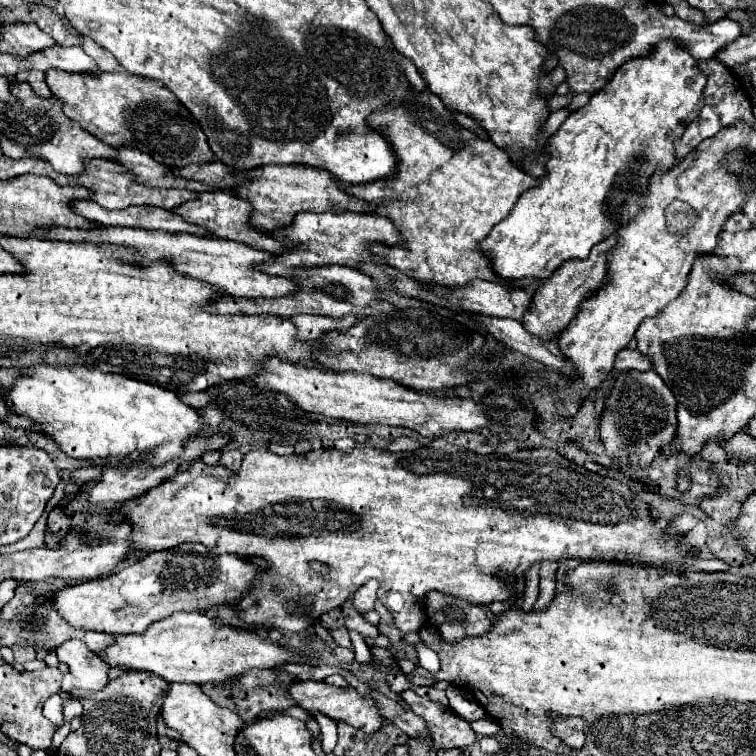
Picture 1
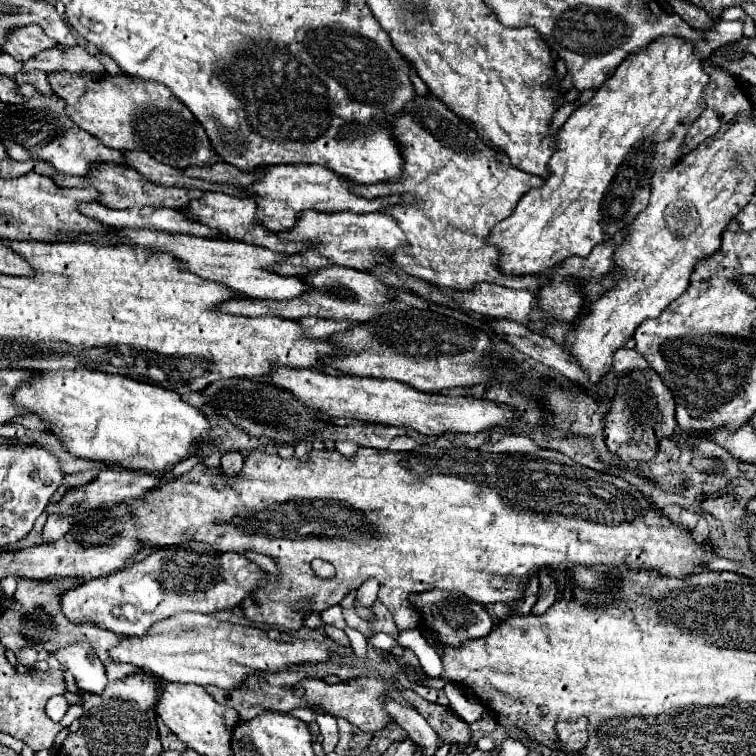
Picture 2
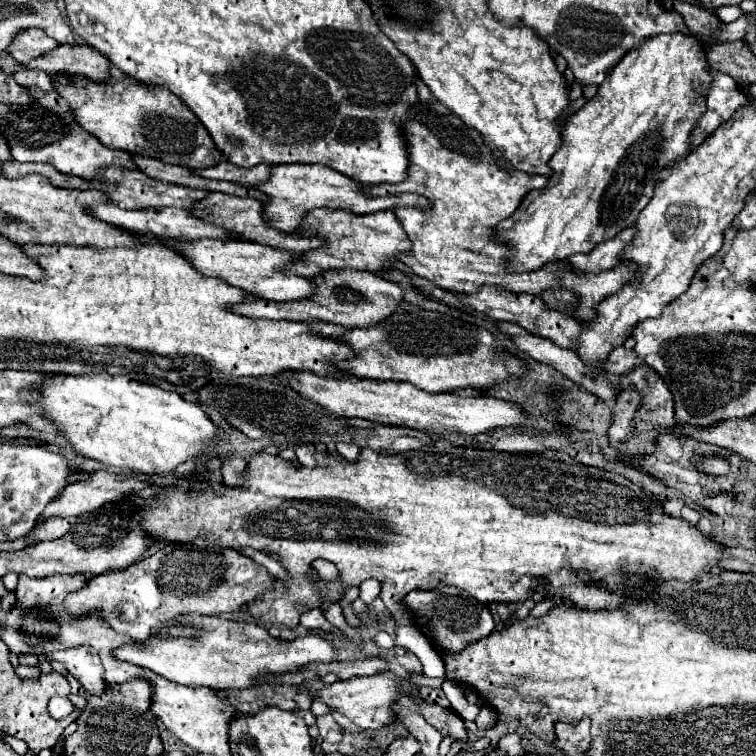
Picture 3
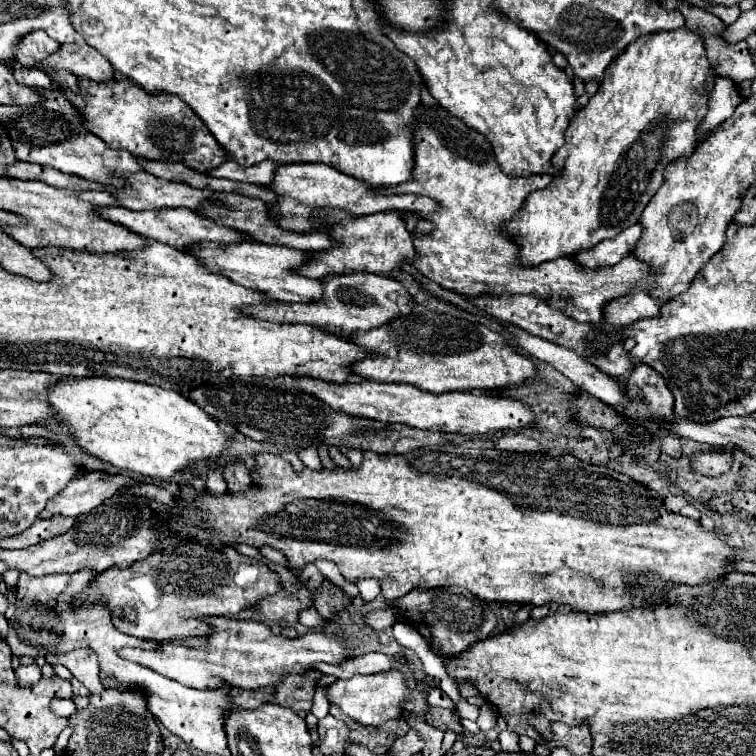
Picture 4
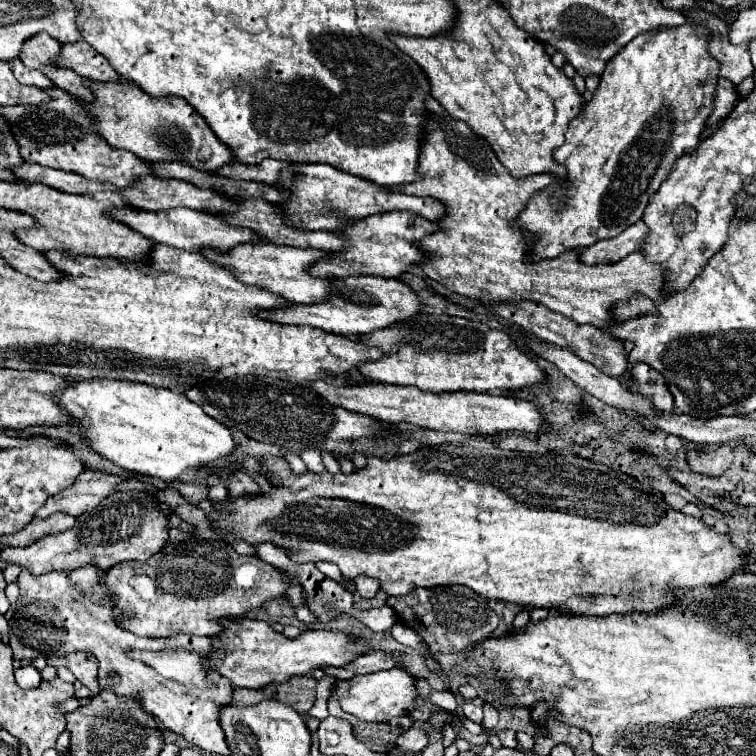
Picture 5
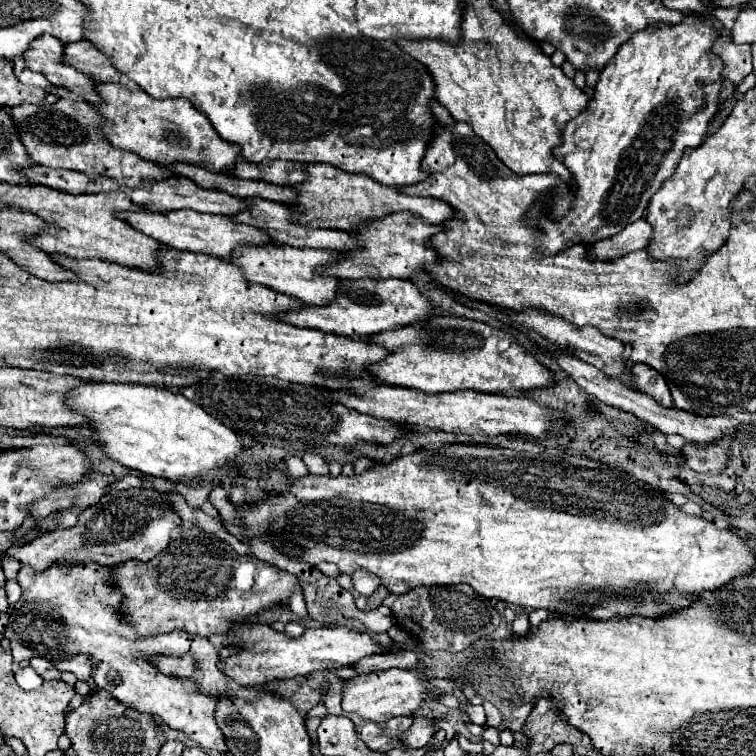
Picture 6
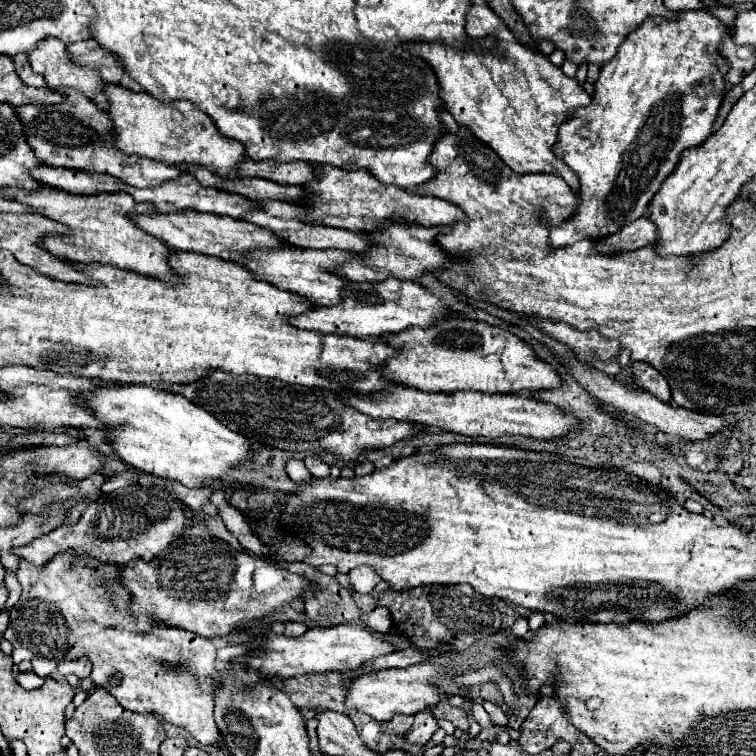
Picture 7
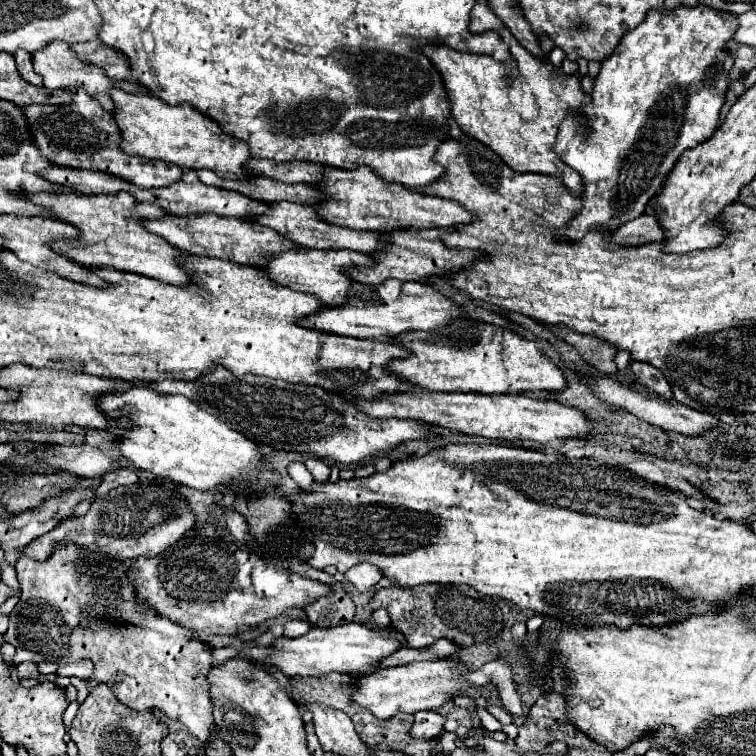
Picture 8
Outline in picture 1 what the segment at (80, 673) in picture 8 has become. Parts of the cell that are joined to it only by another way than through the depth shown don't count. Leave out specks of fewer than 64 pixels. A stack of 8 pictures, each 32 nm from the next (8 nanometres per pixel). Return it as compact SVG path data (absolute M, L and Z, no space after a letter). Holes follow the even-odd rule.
M66 640L56 648L58 660L70 666L72 686L84 690L102 690L108 684L108 664L86 648L82 640Z

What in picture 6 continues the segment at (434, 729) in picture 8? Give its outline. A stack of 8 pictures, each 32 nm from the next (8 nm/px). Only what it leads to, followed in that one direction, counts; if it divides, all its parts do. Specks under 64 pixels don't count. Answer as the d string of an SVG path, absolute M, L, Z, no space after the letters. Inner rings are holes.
M414 718L414 724L402 734L400 742L406 748L418 750L418 748L426 748L428 746L432 734L434 734L434 724L432 724L430 718Z

